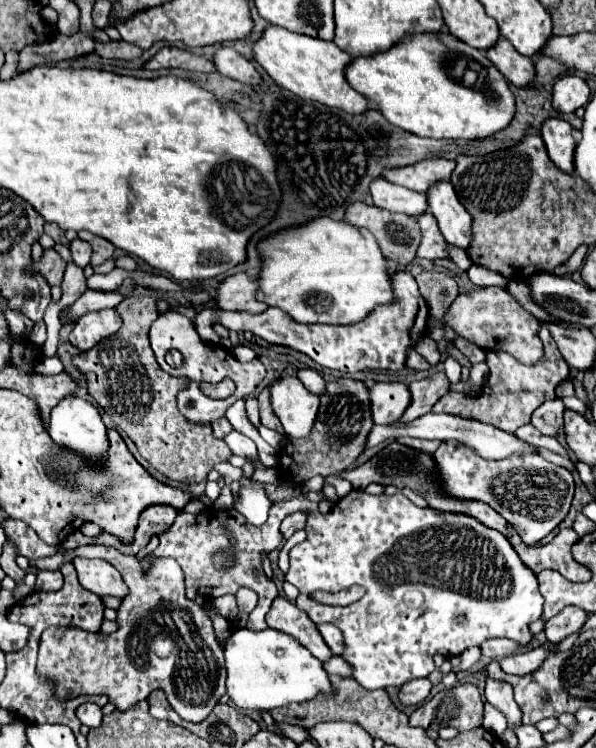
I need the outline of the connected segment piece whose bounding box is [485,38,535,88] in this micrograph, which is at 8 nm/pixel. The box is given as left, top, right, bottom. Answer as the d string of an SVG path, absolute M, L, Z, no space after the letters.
M501 38L493 48L485 50L485 54L513 86L535 88L535 64L531 58L519 54L511 42Z

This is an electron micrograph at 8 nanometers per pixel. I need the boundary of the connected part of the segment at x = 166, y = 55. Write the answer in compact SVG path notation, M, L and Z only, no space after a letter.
M163 48L151 62L147 62L149 70L159 70L159 68L183 68L183 70L193 70L193 72L215 72L215 64L209 58L189 54L179 48Z

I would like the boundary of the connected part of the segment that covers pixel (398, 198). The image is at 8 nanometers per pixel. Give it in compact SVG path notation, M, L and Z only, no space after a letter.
M377 178L371 182L371 196L375 206L391 212L401 212L407 216L421 216L427 212L425 194L411 192L409 188L387 182L385 178Z

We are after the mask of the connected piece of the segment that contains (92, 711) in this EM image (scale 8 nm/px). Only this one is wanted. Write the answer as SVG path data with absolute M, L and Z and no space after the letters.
M85 702L77 708L77 716L79 716L81 724L85 724L87 728L97 728L97 726L101 726L103 712L101 712L101 706L97 706L93 702Z

